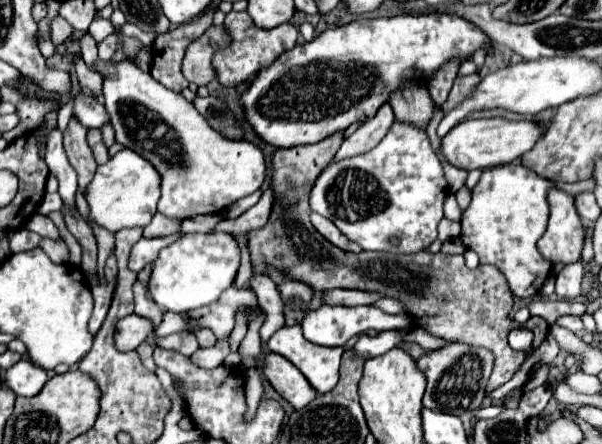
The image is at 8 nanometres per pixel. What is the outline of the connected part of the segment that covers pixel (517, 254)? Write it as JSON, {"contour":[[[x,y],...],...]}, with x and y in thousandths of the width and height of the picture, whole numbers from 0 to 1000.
{"contour":[[[841,367],[807,381],[784,426],[784,457],[767,484],[767,547],[794,570],[797,592],[821,597],[841,624],[854,669],[887,669],[914,619],[914,592],[900,583],[890,543],[904,525],[910,498],[910,430],[917,408],[894,399],[864,367]]]}

